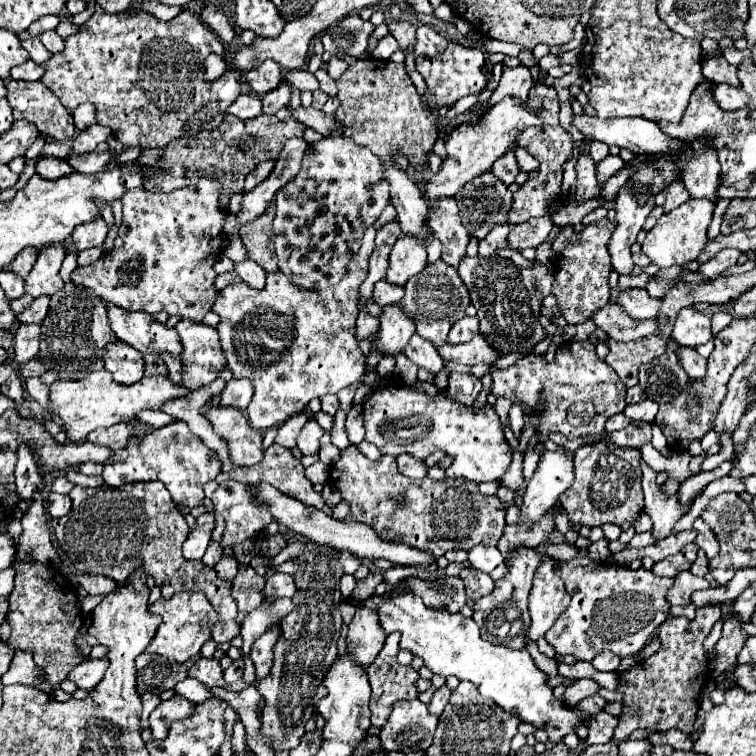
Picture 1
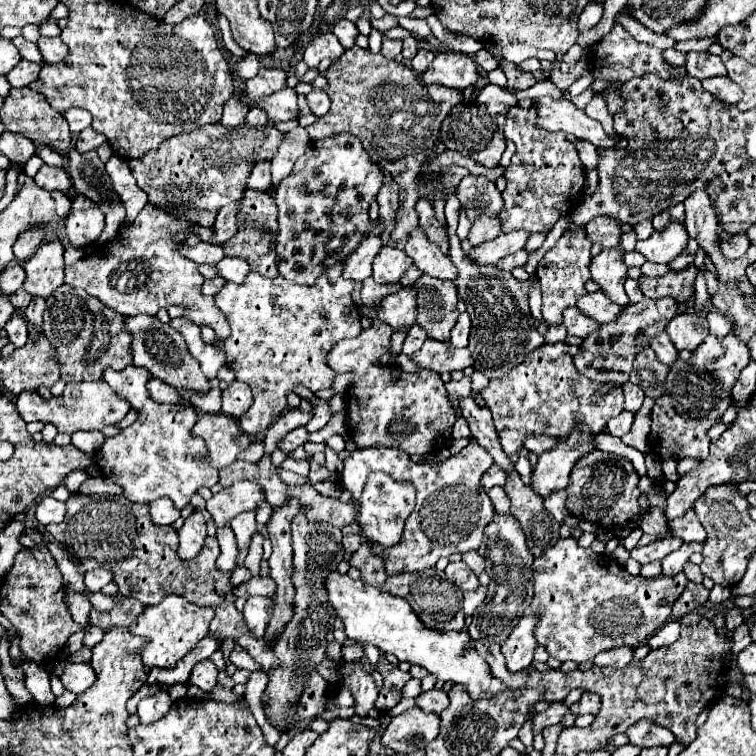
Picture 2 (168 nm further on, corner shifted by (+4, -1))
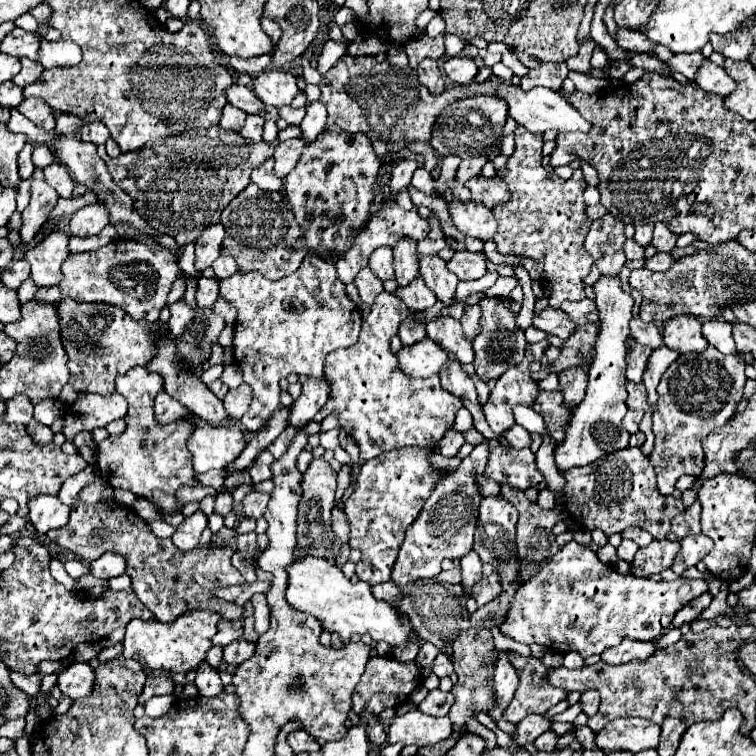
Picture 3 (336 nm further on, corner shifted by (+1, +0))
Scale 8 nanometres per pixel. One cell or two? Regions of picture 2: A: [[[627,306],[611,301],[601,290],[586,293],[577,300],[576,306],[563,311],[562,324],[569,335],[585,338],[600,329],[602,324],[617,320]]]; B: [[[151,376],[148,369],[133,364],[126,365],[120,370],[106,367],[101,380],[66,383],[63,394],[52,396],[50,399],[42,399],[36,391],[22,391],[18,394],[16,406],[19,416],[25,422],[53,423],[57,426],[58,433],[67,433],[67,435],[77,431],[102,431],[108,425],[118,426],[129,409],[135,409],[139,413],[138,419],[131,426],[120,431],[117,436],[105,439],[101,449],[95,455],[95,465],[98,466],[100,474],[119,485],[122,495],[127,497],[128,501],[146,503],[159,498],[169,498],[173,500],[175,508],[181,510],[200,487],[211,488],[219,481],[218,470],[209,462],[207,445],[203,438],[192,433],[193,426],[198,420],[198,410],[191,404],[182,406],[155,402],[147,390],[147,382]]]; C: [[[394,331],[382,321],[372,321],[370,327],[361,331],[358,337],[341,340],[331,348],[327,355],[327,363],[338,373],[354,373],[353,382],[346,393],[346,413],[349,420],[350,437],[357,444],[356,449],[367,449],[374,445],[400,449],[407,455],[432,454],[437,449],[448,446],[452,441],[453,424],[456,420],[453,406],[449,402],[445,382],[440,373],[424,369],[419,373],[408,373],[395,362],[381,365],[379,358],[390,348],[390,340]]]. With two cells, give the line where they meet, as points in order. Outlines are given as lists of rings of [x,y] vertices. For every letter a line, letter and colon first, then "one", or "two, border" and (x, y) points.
A: two, border (575, 306), (587, 315), (593, 316), (601, 324)
B: two, border (102, 379), (116, 394), (122, 396), (132, 408)
C: one

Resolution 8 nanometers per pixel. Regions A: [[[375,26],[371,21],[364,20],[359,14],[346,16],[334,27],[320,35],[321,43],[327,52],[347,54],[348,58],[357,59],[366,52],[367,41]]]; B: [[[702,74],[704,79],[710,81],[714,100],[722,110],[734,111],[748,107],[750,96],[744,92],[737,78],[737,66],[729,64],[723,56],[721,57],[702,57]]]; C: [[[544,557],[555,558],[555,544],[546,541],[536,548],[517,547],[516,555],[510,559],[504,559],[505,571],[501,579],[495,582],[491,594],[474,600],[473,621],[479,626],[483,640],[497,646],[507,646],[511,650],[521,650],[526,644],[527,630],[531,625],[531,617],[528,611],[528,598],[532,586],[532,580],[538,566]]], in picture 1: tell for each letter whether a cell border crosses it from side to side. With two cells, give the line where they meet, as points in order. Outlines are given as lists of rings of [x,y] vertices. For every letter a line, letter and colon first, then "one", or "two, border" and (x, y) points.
A: one
B: two, border (712, 85), (715, 82), (726, 82), (739, 87)
C: one

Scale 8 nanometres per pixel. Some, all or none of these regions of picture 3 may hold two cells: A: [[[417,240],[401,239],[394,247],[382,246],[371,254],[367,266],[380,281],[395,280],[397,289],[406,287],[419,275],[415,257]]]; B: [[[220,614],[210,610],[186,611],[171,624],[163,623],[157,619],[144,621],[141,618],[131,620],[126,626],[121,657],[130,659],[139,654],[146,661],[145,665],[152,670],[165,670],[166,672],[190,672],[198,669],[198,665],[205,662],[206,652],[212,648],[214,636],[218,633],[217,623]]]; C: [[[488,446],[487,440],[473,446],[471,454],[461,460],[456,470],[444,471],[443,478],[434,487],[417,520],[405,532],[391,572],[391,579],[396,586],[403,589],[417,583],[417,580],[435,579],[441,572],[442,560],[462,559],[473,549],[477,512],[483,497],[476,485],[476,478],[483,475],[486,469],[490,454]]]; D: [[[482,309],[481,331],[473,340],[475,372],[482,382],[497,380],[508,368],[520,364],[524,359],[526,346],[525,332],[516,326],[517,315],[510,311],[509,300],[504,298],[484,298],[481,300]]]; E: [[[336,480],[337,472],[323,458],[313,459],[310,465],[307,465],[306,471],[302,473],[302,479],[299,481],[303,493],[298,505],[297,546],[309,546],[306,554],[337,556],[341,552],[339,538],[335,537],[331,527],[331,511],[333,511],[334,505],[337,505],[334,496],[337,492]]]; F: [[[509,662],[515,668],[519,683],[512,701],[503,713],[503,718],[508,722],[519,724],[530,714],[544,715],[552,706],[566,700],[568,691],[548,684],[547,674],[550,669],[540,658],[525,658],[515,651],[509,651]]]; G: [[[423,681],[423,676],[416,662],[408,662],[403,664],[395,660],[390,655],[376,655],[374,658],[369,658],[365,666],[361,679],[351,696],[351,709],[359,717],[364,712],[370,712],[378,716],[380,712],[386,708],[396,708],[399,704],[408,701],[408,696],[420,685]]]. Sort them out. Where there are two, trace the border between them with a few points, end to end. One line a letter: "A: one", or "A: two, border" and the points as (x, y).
A: two, border (393, 247), (393, 263), (393, 278)
B: one
C: one
D: one
E: one
F: one
G: one

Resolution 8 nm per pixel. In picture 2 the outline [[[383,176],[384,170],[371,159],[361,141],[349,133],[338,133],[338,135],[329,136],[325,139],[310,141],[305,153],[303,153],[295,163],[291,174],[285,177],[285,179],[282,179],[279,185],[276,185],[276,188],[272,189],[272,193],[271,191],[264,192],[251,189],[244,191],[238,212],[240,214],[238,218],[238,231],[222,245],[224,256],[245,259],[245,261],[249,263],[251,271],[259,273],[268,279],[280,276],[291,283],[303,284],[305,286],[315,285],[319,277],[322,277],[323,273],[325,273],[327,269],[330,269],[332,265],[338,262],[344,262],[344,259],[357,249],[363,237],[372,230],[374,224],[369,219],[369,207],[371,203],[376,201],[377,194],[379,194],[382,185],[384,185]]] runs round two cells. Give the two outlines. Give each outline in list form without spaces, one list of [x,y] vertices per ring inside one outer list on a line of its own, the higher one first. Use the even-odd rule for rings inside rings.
[[[349,133],[310,141],[291,174],[272,189],[278,208],[275,253],[279,276],[312,286],[332,265],[344,262],[373,228],[369,207],[384,185],[383,176],[384,170]]]
[[[246,189],[240,202],[238,231],[223,245],[224,256],[240,257],[249,263],[251,271],[268,279],[278,277],[276,267],[275,242],[278,230],[278,208],[271,191]]]

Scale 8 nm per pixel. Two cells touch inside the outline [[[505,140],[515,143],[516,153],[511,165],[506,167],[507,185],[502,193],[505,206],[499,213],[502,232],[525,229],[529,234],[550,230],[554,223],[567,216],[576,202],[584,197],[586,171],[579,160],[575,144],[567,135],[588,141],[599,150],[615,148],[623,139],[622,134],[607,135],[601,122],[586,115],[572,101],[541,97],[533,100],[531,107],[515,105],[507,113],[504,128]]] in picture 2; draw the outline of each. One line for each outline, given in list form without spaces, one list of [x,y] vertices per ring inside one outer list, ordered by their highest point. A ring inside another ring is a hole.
[[[541,97],[533,100],[532,106],[537,109],[537,123],[549,132],[563,132],[566,135],[575,135],[577,139],[588,141],[599,150],[615,148],[623,139],[622,134],[607,135],[603,131],[601,122],[586,115],[578,109],[572,101],[567,99],[553,99]]]
[[[534,106],[511,107],[507,113],[504,135],[505,140],[515,143],[517,151],[504,173],[507,180],[507,188],[502,193],[505,206],[498,217],[502,232],[525,229],[531,235],[550,230],[584,197],[586,171],[575,144],[567,139],[566,133],[549,132],[539,127]]]

